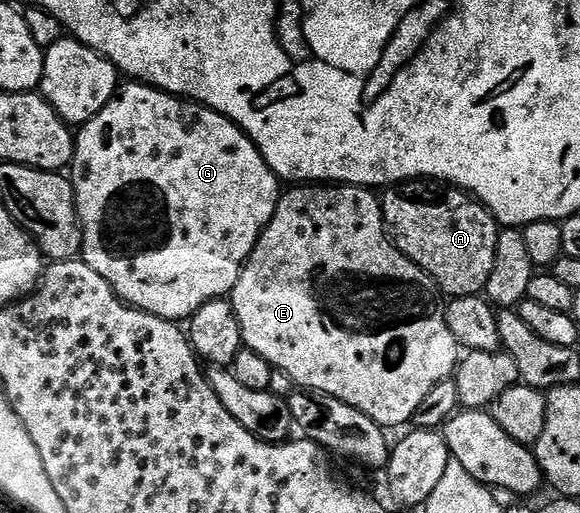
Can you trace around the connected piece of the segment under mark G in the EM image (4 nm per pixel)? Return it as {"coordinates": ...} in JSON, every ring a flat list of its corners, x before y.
{"coordinates":[[125,82,117,89,117,95,95,114,87,123,76,129,73,142,73,163,71,165,71,183,77,213,81,219,81,250,85,264,95,270,95,274,103,274,107,282,115,290,118,297,126,304,150,312,164,320,174,322,188,321,207,302,228,297,233,287,239,282,241,269,249,261,253,247,261,236,261,231,271,222,277,209,277,202,283,195,282,181,267,166,263,154,251,142,251,138,242,128,235,126,223,114,211,110,205,104,196,104,180,96,172,96,162,88,153,88,150,84,140,82]]}

